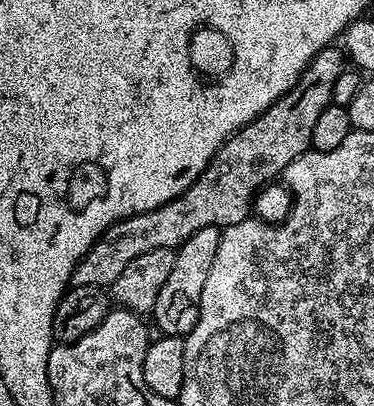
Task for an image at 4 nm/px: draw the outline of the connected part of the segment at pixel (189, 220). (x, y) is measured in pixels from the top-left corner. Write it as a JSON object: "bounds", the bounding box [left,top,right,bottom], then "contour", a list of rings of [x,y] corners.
{"bounds":[72,47,346,287],"contour":[[[329,47],[318,51],[302,75],[262,115],[246,123],[214,155],[214,159],[198,175],[198,179],[182,195],[154,211],[139,213],[121,221],[115,221],[107,231],[86,251],[86,255],[72,272],[72,285],[78,287],[111,287],[114,279],[126,271],[126,263],[146,251],[155,249],[179,249],[194,231],[202,227],[237,225],[249,220],[253,212],[253,198],[273,179],[279,178],[294,159],[312,149],[314,122],[318,115],[332,104],[334,83],[346,68],[346,54],[343,48]]]}

